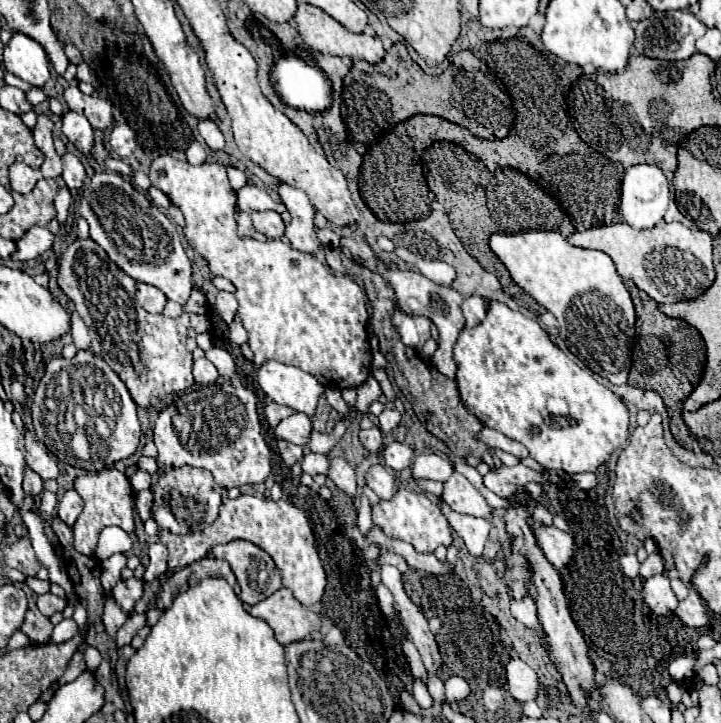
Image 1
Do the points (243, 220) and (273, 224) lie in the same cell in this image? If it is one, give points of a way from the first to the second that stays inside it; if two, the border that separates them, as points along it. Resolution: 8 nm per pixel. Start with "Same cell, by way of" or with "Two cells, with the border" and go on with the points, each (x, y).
Two cells, with the border (250, 213), (253, 226), (259, 232), (265, 234), (265, 236), (267, 236), (268, 239)

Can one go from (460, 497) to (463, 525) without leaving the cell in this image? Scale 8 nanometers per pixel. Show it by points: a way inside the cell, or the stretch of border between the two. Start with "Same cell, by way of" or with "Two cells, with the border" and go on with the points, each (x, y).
Two cells, with the border (440, 501), (445, 502), (445, 504), (447, 504), (447, 506), (449, 506), (449, 508), (453, 510), (453, 512), (484, 518), (485, 520), (492, 522)

